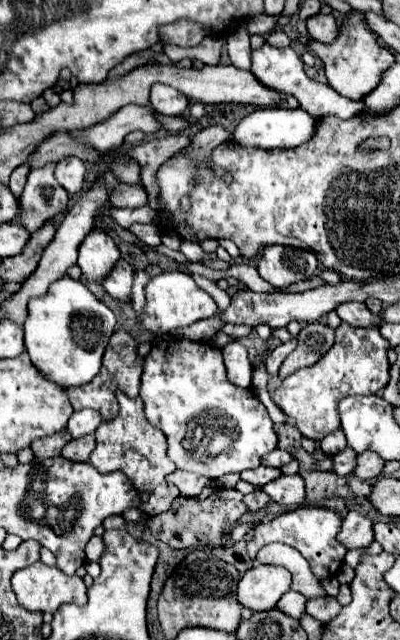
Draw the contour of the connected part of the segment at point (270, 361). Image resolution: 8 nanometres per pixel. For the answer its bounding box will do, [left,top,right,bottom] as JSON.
[265,340,297,376]

